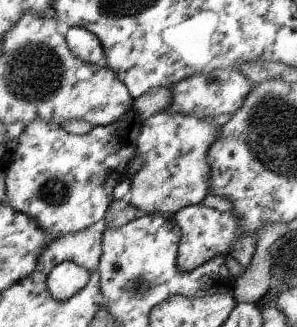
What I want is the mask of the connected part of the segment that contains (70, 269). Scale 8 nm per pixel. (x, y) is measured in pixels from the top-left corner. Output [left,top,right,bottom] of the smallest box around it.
[48,261,90,301]

